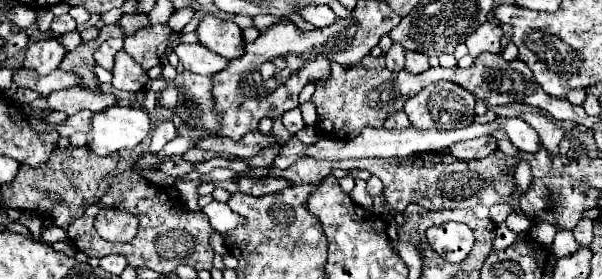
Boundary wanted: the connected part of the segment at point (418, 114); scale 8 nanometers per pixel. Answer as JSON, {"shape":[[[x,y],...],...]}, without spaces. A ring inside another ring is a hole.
{"shape":[[[442,80],[442,82],[428,84],[422,92],[408,98],[406,104],[404,104],[404,112],[410,118],[414,128],[450,130],[450,128],[456,128],[456,126],[468,126],[472,122],[474,102],[476,102],[476,98],[466,88],[462,88],[460,84]]]}

